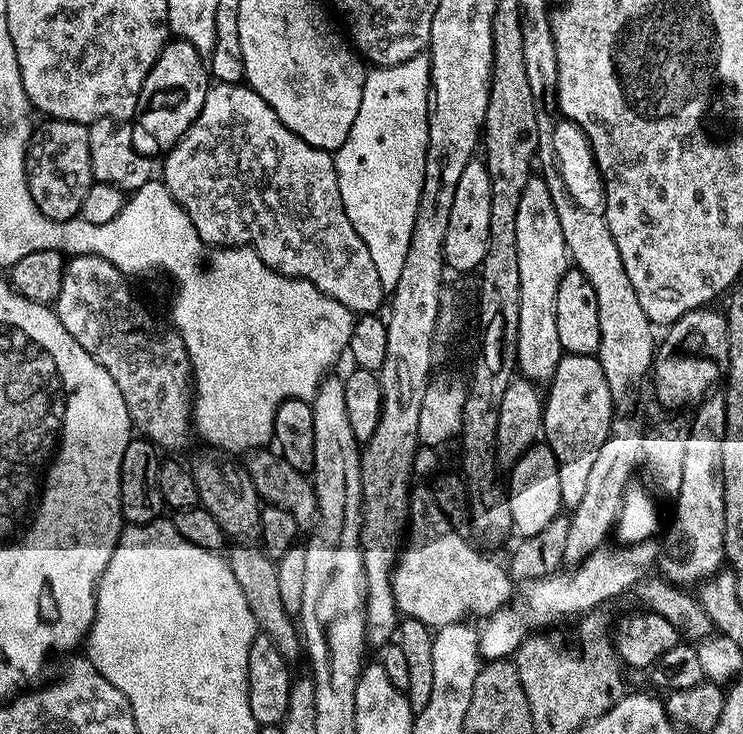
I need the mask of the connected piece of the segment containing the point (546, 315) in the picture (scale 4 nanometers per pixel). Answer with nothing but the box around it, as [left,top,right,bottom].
[518,174,570,382]

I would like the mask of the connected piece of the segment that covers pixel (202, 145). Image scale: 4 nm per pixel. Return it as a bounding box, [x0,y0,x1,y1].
[162,83,386,314]

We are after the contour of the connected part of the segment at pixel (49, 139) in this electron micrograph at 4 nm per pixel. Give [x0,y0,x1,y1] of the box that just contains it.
[24,120,94,220]

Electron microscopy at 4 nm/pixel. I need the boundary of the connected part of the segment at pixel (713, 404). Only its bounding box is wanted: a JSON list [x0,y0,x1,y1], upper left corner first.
[657,393,727,588]

